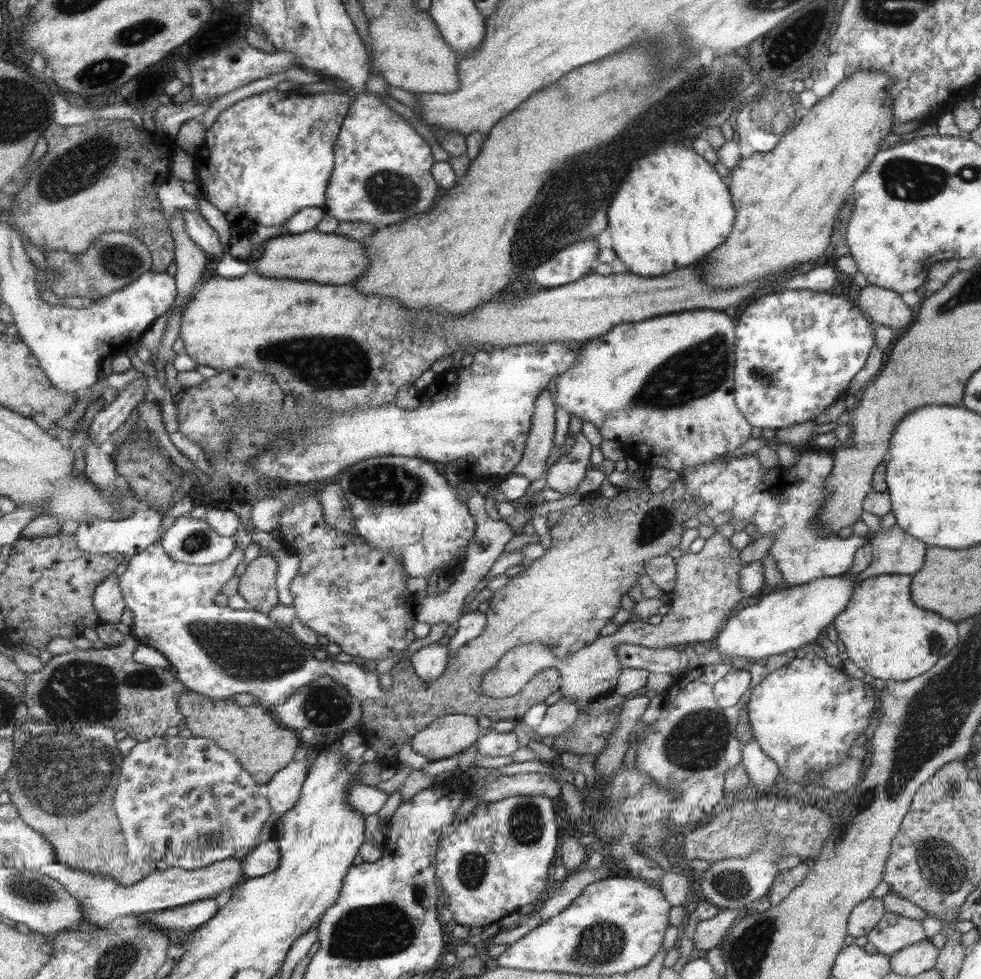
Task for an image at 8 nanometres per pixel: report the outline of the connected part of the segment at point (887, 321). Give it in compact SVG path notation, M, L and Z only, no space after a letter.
M873 285L863 287L857 296L857 308L876 325L903 328L911 321L911 310L901 302L899 293Z

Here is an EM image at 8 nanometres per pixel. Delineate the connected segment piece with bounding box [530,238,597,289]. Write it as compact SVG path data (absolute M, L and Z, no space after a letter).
M593 238L579 240L557 251L549 261L532 270L530 277L538 288L563 287L564 284L573 283L579 278L583 279L589 272L587 268L594 266L595 258L597 258L597 242Z

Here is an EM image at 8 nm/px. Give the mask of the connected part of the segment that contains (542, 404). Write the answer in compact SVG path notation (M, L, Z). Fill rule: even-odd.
M547 387L537 395L536 406L533 407L532 426L525 441L524 454L511 475L519 475L531 481L543 478L547 474L545 460L553 445L555 419L553 417L554 402Z

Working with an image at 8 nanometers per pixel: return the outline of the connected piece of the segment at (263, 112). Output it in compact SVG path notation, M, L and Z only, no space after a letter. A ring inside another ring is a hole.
M269 89L265 92L248 96L224 107L221 113L215 119L215 122L209 127L207 133L204 134L204 143L200 149L193 155L196 181L200 186L200 190L205 195L205 199L211 203L227 220L231 234L247 235L253 227L281 227L285 224L295 212L301 208L317 207L322 208L325 199L325 191L327 190L328 180L332 176L332 170L335 166L335 152L337 146L336 138L340 132L340 128L344 122L344 116L348 112L350 106L349 94L343 93L315 93L315 94L296 94L290 91L276 91Z

